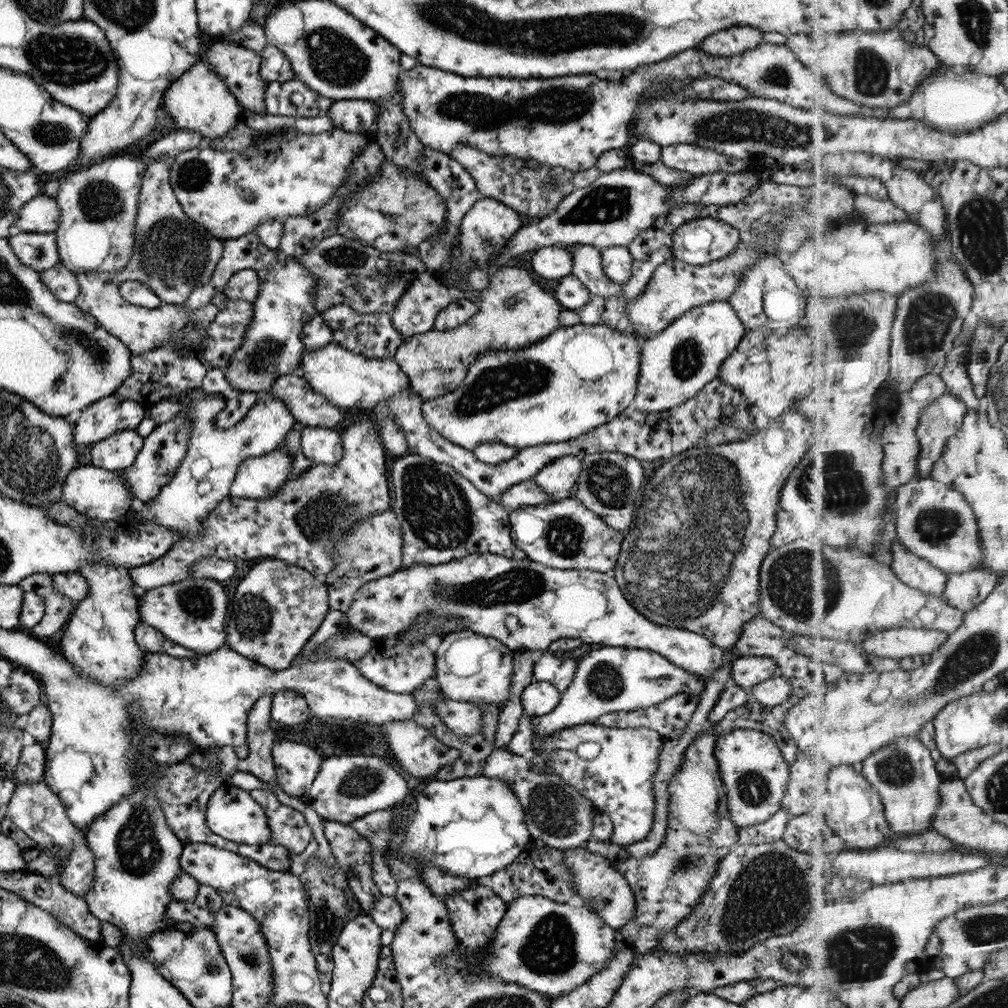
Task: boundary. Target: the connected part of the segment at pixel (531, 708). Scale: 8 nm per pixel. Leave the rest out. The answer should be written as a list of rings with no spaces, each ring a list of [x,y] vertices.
[[[531,680],[519,695],[522,714],[532,717],[551,712],[559,697],[560,692],[549,682]]]

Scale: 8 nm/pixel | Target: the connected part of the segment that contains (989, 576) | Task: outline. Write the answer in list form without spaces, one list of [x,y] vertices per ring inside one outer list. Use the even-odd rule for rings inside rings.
[[[983,568],[974,571],[951,573],[943,597],[951,606],[966,613],[983,603],[1000,584],[1002,574]]]

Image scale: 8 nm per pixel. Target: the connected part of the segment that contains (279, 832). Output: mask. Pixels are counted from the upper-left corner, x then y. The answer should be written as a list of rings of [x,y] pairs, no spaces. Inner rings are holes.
[[[261,788],[248,791],[249,796],[263,809],[267,828],[270,830],[270,844],[283,846],[289,860],[305,850],[307,842],[312,840],[311,829],[304,816],[283,806],[274,794]]]

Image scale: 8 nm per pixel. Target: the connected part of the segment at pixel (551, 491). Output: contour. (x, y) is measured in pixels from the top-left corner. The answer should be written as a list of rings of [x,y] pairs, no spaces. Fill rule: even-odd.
[[[565,455],[554,458],[550,464],[542,468],[531,478],[535,486],[545,494],[541,504],[552,503],[571,496],[577,477],[581,471],[581,457]]]

